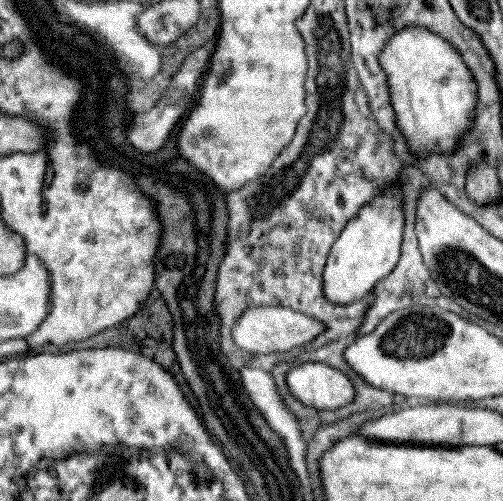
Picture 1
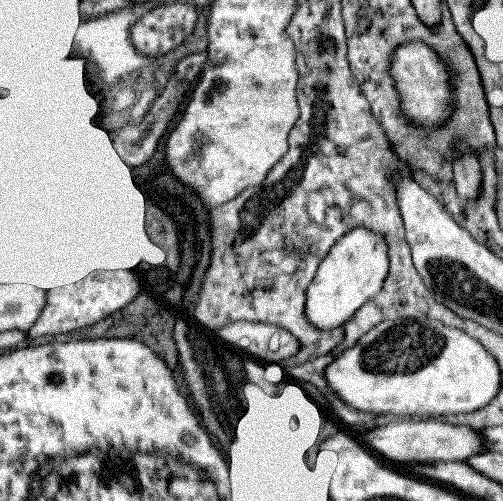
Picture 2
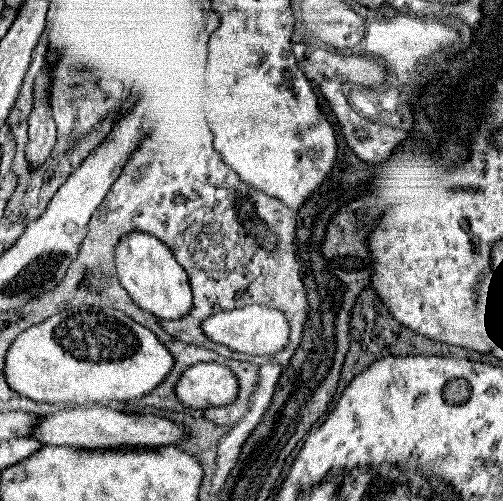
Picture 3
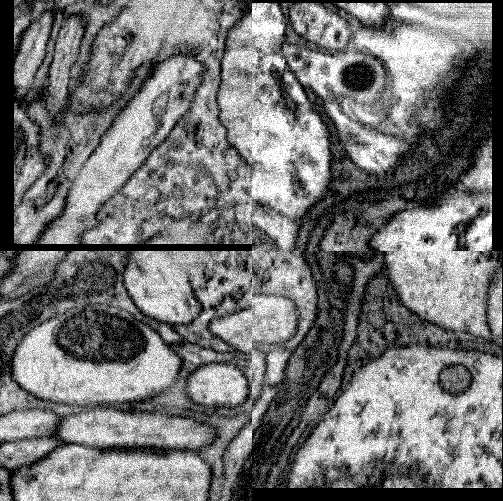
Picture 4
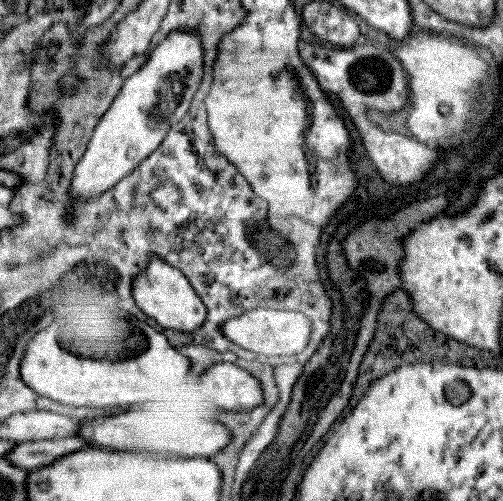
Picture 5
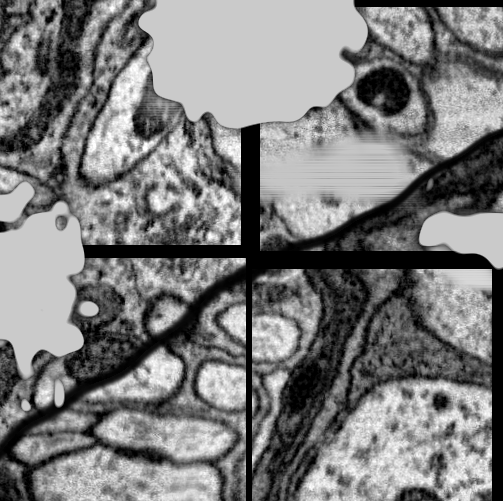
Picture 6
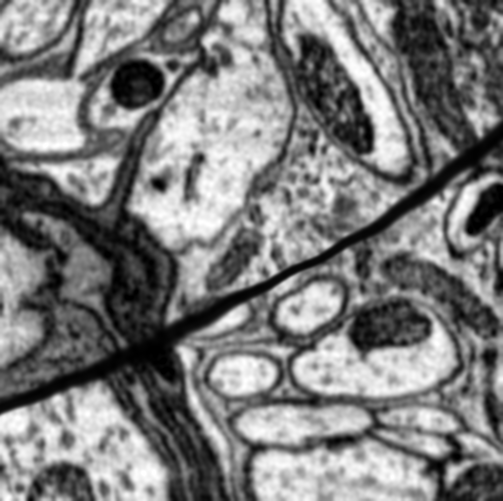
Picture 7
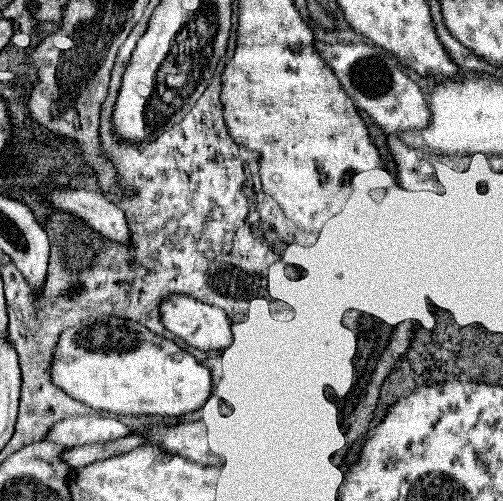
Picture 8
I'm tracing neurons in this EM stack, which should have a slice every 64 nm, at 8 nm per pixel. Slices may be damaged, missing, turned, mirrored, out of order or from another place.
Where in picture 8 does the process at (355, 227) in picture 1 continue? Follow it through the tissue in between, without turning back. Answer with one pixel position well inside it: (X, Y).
(206, 327)

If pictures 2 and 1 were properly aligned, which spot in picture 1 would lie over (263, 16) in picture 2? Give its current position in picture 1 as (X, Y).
(267, 10)

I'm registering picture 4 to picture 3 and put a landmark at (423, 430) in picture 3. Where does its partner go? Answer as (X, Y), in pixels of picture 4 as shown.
(421, 417)

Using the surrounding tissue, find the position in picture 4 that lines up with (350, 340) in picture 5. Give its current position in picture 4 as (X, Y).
(348, 327)

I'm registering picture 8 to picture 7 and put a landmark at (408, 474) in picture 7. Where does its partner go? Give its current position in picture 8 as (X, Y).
(89, 483)

